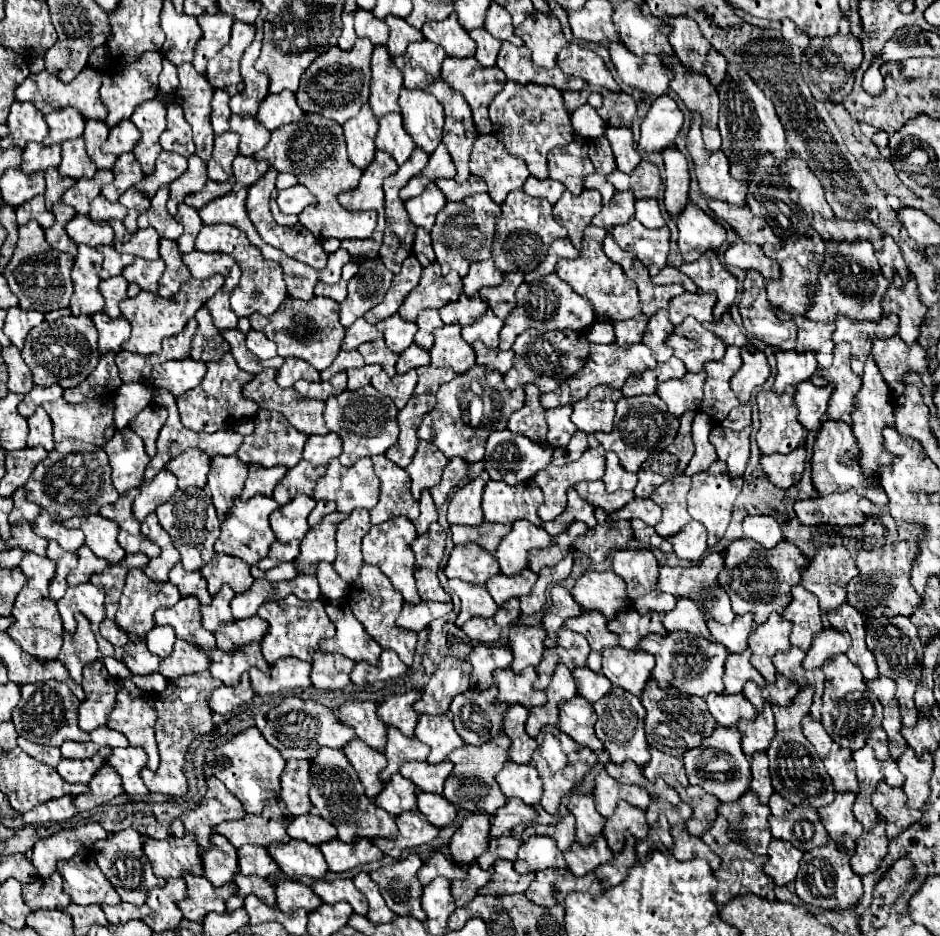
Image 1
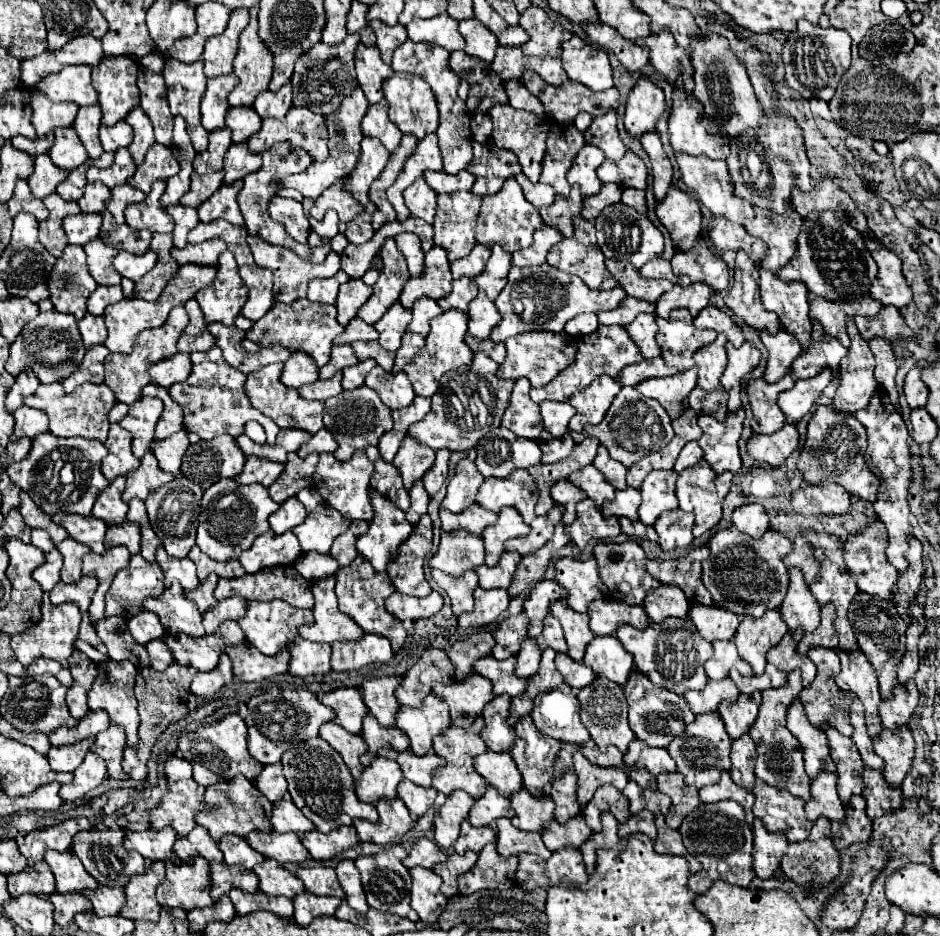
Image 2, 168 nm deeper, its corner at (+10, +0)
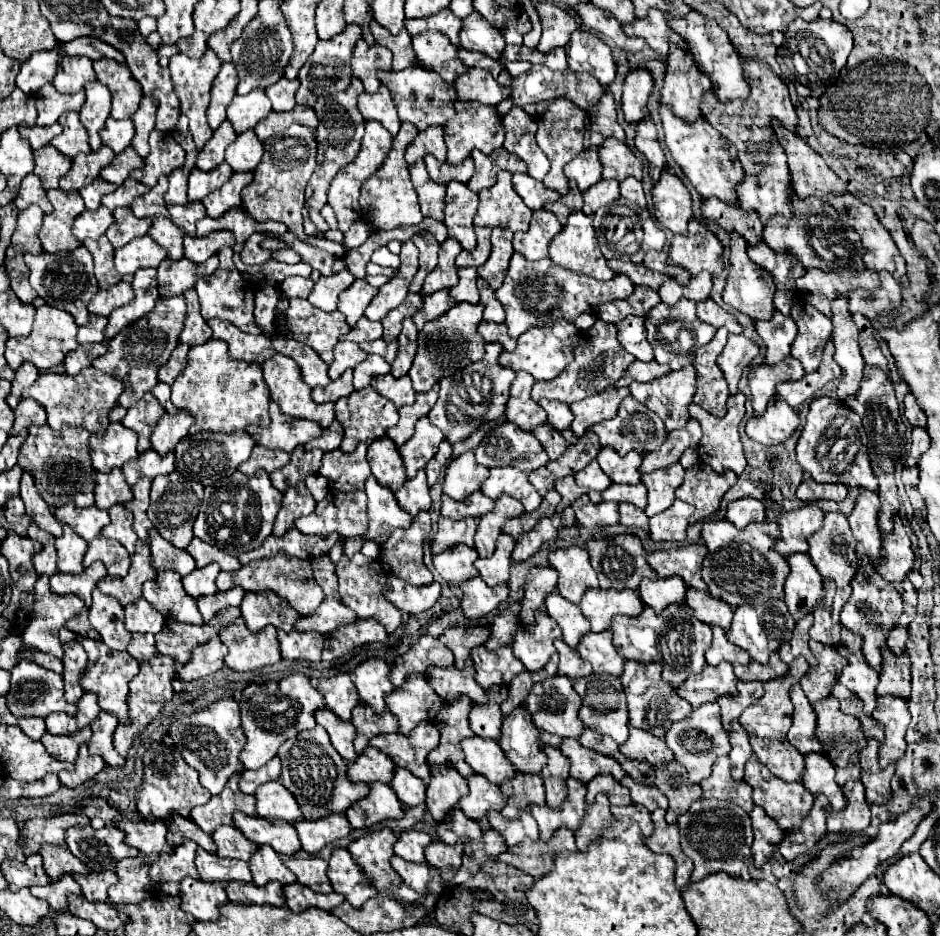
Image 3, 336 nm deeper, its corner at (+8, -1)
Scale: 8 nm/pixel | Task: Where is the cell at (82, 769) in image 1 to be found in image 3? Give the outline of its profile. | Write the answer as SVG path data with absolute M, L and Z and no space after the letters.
M84 728L72 736L54 736L50 732L46 732L42 736L42 744L44 748L48 750L48 754L54 758L54 760L60 760L60 762L76 762L78 758L78 748L80 744L88 744L92 738L92 730L90 728Z

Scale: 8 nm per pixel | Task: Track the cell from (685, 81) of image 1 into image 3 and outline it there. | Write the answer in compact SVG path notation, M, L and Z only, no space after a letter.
M650 10L648 18L636 18L634 24L624 26L626 36L640 36L648 42L648 46L662 58L666 60L670 54L672 46L682 48L684 52L688 52L686 40L682 40L666 22L664 14L660 10Z

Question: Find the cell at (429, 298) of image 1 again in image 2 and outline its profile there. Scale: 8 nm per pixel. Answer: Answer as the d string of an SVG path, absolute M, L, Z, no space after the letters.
M432 247L426 253L426 269L420 277L410 279L404 287L404 293L400 295L400 303L404 307L412 307L416 299L420 297L432 297L440 299L450 293L452 289L452 273L450 273L450 263L446 249L442 247Z

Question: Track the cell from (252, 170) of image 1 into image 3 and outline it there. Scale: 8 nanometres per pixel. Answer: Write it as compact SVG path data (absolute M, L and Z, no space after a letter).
M246 130L238 134L236 142L226 150L226 162L234 172L252 172L262 158L262 142L256 138L254 130Z

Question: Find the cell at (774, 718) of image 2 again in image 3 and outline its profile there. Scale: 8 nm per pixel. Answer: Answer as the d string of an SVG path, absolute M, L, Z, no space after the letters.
M804 658L794 660L790 664L788 674L782 678L776 678L772 682L766 682L764 696L754 706L746 708L740 716L740 724L750 736L754 756L758 758L758 762L762 762L772 774L776 774L778 778L784 778L786 782L796 782L804 774L804 756L798 754L798 750L794 750L794 746L790 746L786 732L788 732L790 722L792 722L792 702L790 702L788 692L790 692L790 686L798 680L792 676L802 676L802 674L806 674L806 670L808 670L808 664Z

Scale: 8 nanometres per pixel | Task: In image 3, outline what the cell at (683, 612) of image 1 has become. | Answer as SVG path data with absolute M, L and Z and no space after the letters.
M678 576L658 578L658 580L642 580L640 584L642 602L652 608L656 614L662 614L670 604L684 604L686 600L686 584Z

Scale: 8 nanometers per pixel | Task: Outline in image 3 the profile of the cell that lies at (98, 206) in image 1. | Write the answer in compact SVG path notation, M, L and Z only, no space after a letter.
M96 178L94 182L90 182L88 186L84 186L84 188L80 190L80 196L84 198L84 204L86 204L88 210L96 210L96 208L100 206L100 198L102 198L104 194L112 192L112 190L116 190L114 184Z

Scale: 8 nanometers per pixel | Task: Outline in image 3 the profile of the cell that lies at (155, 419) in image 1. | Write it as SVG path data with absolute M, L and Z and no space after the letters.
M144 394L144 398L132 406L128 410L128 414L124 416L122 424L130 430L134 430L138 434L138 452L142 454L142 450L152 448L150 446L150 430L154 430L154 422L158 422L158 418L162 418L162 414L166 414L166 410L160 406L158 400L152 398L152 394Z

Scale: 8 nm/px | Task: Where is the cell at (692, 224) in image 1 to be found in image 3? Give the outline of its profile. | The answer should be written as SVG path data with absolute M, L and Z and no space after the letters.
M666 168L660 182L654 186L652 196L658 224L672 234L686 234L688 222L692 220L692 198L682 180Z

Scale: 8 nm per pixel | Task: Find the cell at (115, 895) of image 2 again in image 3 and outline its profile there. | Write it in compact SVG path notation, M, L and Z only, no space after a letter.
M108 870L100 872L100 874L98 872L90 872L88 876L74 874L74 880L80 884L82 894L90 902L108 902L108 888L118 882L116 874L108 872Z

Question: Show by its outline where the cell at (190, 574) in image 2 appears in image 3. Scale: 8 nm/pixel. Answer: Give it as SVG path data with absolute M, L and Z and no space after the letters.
M152 530L150 534L150 550L152 550L156 570L174 570L184 578L186 574L190 574L196 568L194 558L186 550L174 548L156 530Z

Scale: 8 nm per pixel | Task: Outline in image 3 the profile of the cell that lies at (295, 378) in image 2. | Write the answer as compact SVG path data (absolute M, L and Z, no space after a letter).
M274 336L272 344L274 344L276 352L290 356L300 366L302 380L308 386L312 386L312 388L314 386L326 386L330 382L328 364L324 360L320 360L320 356L310 346L296 342L292 338L284 338L284 336Z

